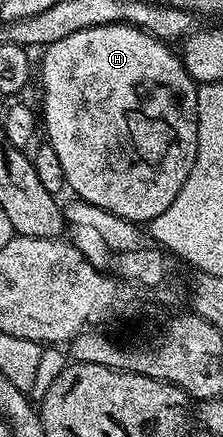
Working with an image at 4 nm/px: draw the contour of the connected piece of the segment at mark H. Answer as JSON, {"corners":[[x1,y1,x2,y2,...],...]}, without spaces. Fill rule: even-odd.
{"corners":[[107,23,101,27,91,27,90,29,82,29,78,33,70,33,70,37,62,37,62,41,54,41,46,48,43,48,42,55,44,60,38,63,38,79,44,82,44,115,42,111,42,131,46,134,46,141,54,149,54,153,58,153,58,161,62,161,62,173,64,174,64,182,67,190,75,196,77,199,85,199,90,205,98,205,102,209,106,209,110,213,114,213,118,217,123,219,129,219,130,222,137,225,151,224,154,217,158,217,158,213,166,213,167,207,169,207,174,201,174,197,178,197,178,189,182,189,182,181,186,181,186,177,190,177,190,169,194,169,194,161,196,160,196,154,198,153,198,121,196,120,196,89,197,82,188,75,188,70,184,68,184,64,181,63,179,54,175,50,171,51,169,44,162,39,156,39,153,35,148,34,146,31,140,30,139,27,133,27,126,23]]}

